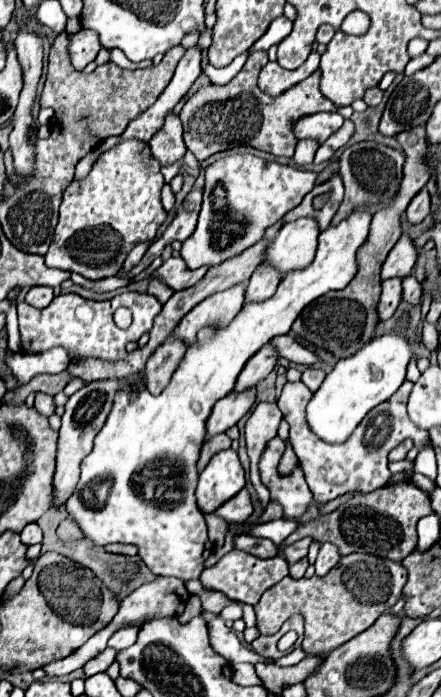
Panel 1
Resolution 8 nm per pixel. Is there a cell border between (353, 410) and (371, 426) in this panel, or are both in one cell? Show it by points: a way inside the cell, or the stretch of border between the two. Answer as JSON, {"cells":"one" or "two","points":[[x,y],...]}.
{"cells":"two","points":[[330,443],[342,444],[351,436],[355,428],[373,408],[390,400],[391,396],[395,394]]}

